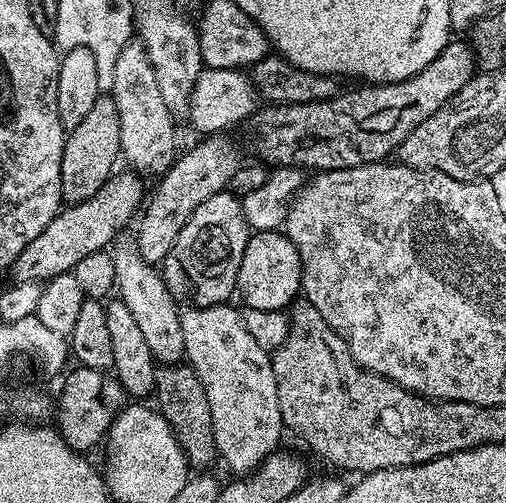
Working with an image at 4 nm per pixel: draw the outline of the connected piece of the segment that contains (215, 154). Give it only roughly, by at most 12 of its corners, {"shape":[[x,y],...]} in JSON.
{"shape":[[199,139],[161,173],[136,247],[162,264],[196,206],[227,191],[244,156]]}

